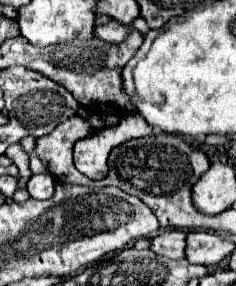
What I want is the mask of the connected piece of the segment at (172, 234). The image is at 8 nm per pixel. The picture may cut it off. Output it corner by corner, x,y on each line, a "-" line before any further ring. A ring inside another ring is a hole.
166,231
156,237
152,237
152,247
156,255
168,257
168,259
184,259
186,249
186,231

